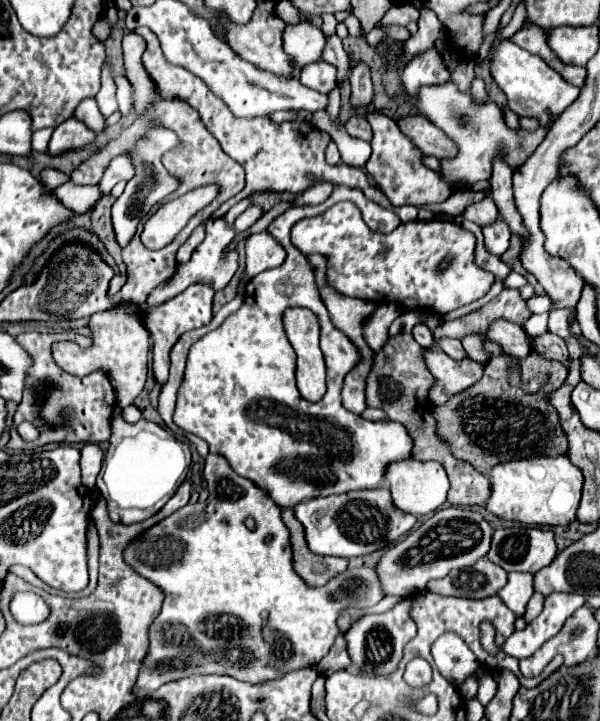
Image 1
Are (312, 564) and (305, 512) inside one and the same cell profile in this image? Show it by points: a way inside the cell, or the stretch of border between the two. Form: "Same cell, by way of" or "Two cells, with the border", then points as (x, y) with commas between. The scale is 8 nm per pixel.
Two cells, with the border (293, 509), (296, 518), (302, 523), (302, 526), (304, 527), (305, 539), (308, 548), (314, 554), (319, 554), (322, 556), (342, 557), (348, 559)

